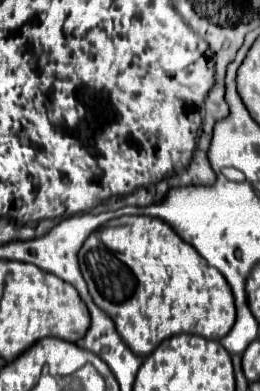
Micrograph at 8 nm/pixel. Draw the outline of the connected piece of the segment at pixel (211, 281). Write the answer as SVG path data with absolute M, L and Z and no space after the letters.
M120 216L106 224L110 226L102 226L86 238L78 252L78 264L94 304L114 320L120 338L134 354L148 356L162 340L182 332L198 334L208 340L220 340L230 332L236 320L236 308L226 278L216 268L208 266L166 222L152 216Z

